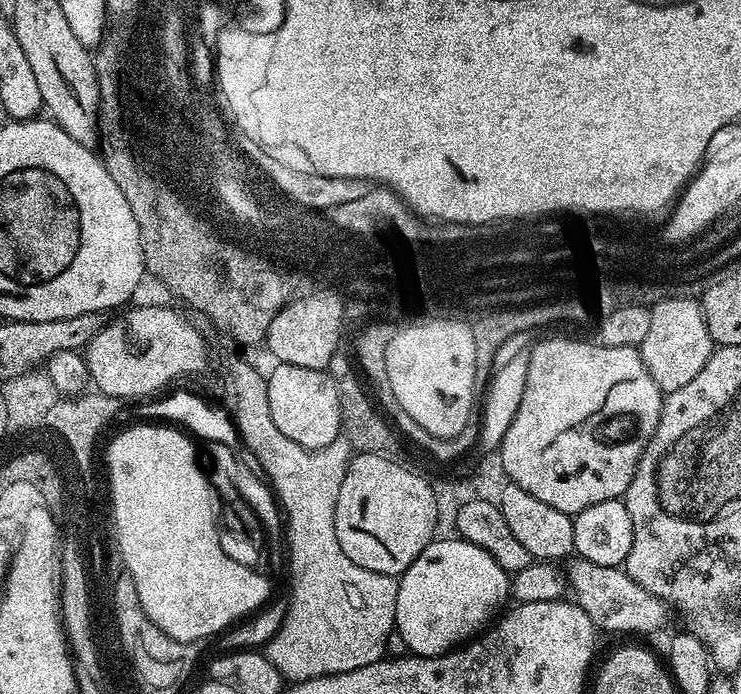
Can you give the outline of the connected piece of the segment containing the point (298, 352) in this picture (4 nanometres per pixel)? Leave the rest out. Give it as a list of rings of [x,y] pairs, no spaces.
[[[304,294],[295,300],[290,300],[286,307],[270,322],[270,330],[266,337],[266,345],[276,355],[275,359],[290,366],[306,366],[310,370],[324,370],[332,363],[332,356],[341,347],[340,327],[344,324],[345,301],[337,296],[314,296]]]

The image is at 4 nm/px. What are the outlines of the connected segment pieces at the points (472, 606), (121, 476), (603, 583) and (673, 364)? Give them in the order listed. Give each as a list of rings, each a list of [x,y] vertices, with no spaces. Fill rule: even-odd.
[[[441,538],[433,539],[432,543],[426,546],[426,550],[422,550],[422,554],[418,554],[418,558],[414,558],[412,565],[398,578],[398,602],[396,603],[395,629],[400,632],[402,642],[405,643],[407,651],[414,656],[443,656],[445,652],[453,651],[461,647],[465,642],[471,641],[473,637],[475,637],[477,633],[479,633],[481,629],[505,607],[504,599],[507,601],[510,596],[509,573],[504,572],[502,566],[498,566],[498,562],[494,562],[494,558],[490,554],[486,554],[486,550],[482,550],[478,546],[474,546],[470,542],[466,542],[459,538],[451,538],[452,540],[440,539]]]
[[[140,423],[144,424],[118,433],[108,444],[106,483],[116,496],[118,546],[138,590],[140,608],[148,615],[148,620],[175,640],[187,644],[204,642],[207,636],[223,633],[233,622],[265,607],[263,571],[238,566],[234,558],[223,552],[220,541],[222,507],[196,457],[193,441],[179,427]]]
[[[576,556],[567,561],[566,584],[573,592],[574,603],[590,614],[593,624],[601,633],[660,632],[668,624],[668,603],[648,590],[642,590],[642,586],[638,586],[638,582],[634,582],[623,567],[598,566],[598,562]]]
[[[691,295],[686,297],[666,297],[651,305],[650,331],[639,346],[639,354],[644,369],[654,378],[660,391],[667,394],[686,386],[706,366],[714,351],[714,341],[706,326],[700,300]]]

